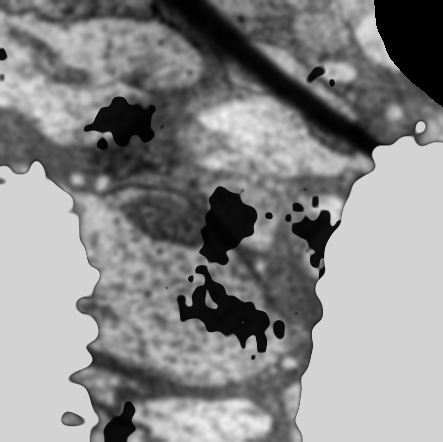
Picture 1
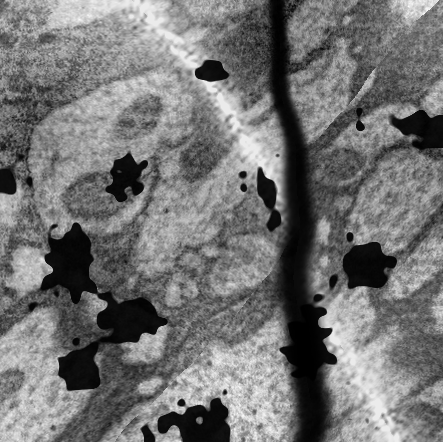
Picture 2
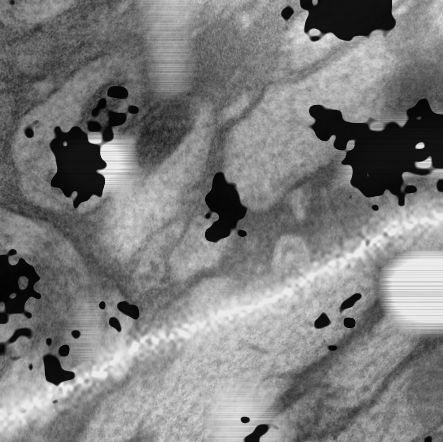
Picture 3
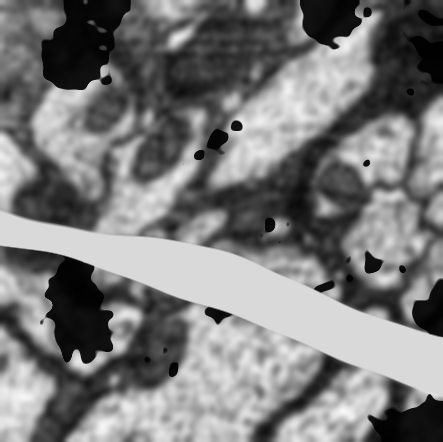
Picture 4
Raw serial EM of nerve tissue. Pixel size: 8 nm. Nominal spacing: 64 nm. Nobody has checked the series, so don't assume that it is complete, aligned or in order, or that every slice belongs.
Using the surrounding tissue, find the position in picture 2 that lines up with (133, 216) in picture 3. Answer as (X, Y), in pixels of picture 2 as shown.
(157, 242)

